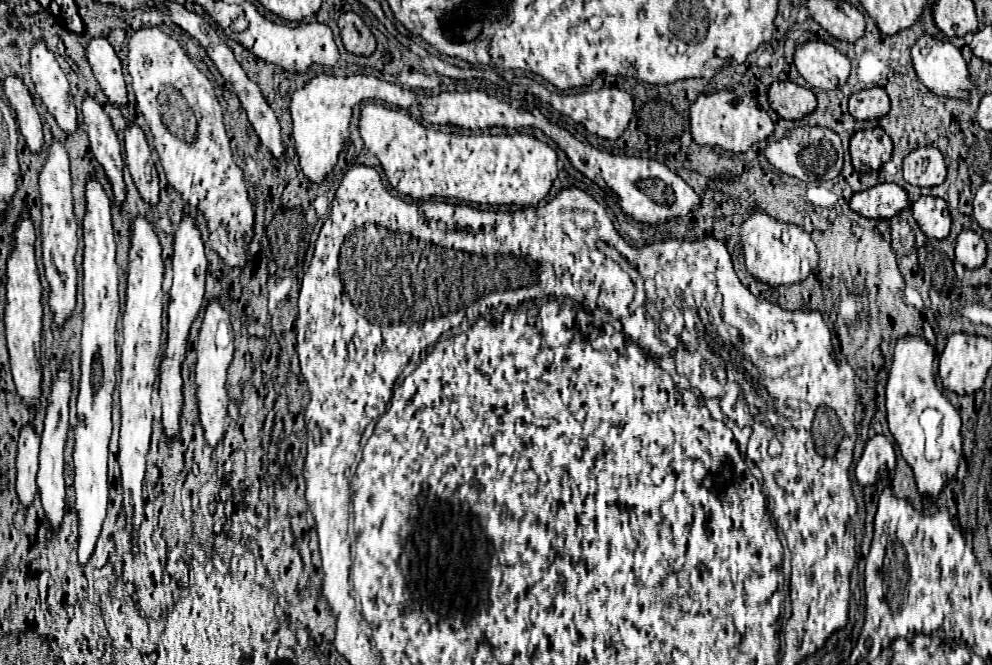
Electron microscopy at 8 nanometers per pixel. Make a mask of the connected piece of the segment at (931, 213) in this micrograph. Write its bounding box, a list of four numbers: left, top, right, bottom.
[911,195,951,239]

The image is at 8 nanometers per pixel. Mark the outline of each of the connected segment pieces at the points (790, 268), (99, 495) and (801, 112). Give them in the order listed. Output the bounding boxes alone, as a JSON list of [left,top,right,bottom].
[[741,209,817,285],[75,177,119,563],[767,81,817,119]]

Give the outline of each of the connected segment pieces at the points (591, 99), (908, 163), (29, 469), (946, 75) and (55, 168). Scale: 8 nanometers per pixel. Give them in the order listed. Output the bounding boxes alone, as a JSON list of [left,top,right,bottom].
[[525,79,633,139],[903,147,947,187],[17,423,39,505],[911,35,971,97],[39,137,77,323]]

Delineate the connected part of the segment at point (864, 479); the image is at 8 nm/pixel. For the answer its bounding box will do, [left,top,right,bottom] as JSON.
[855,435,895,485]

